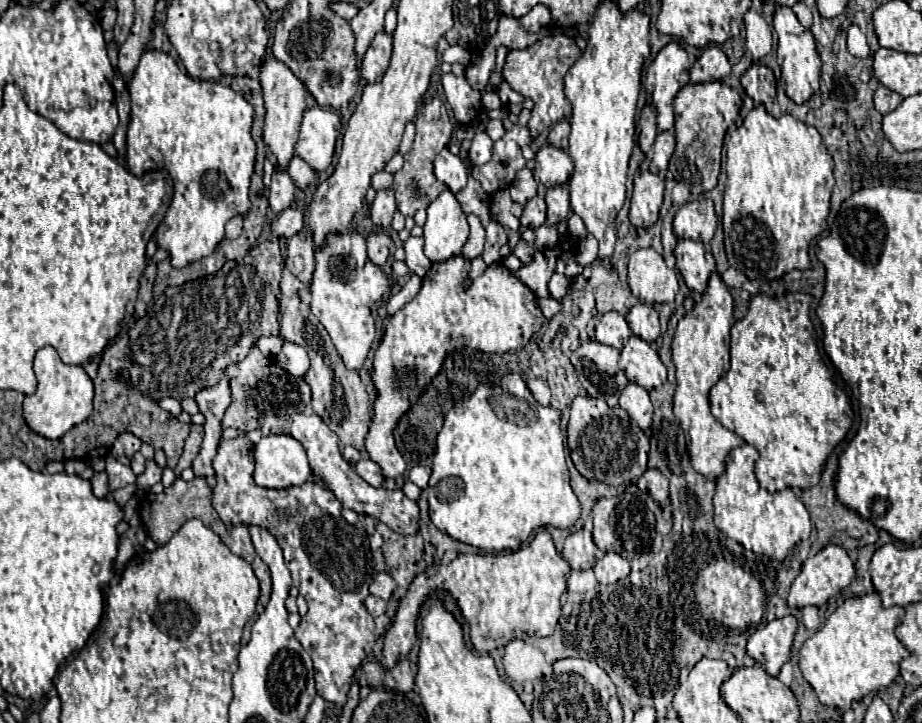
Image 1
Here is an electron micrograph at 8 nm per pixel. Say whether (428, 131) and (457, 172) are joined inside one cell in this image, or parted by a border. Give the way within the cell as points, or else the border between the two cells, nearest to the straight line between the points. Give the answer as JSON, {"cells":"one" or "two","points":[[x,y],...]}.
{"cells":"two","points":[[447,189],[447,186],[436,178],[433,163],[439,149],[448,147]]}

